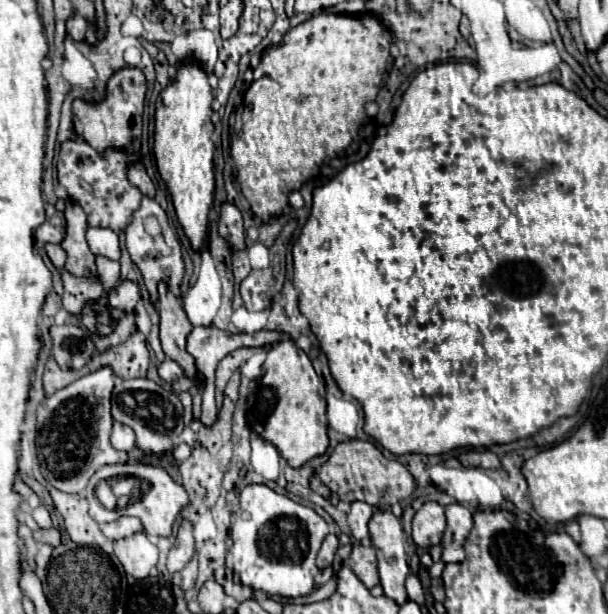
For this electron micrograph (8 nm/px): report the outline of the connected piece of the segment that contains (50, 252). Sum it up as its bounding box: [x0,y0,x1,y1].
[45,244,67,268]

